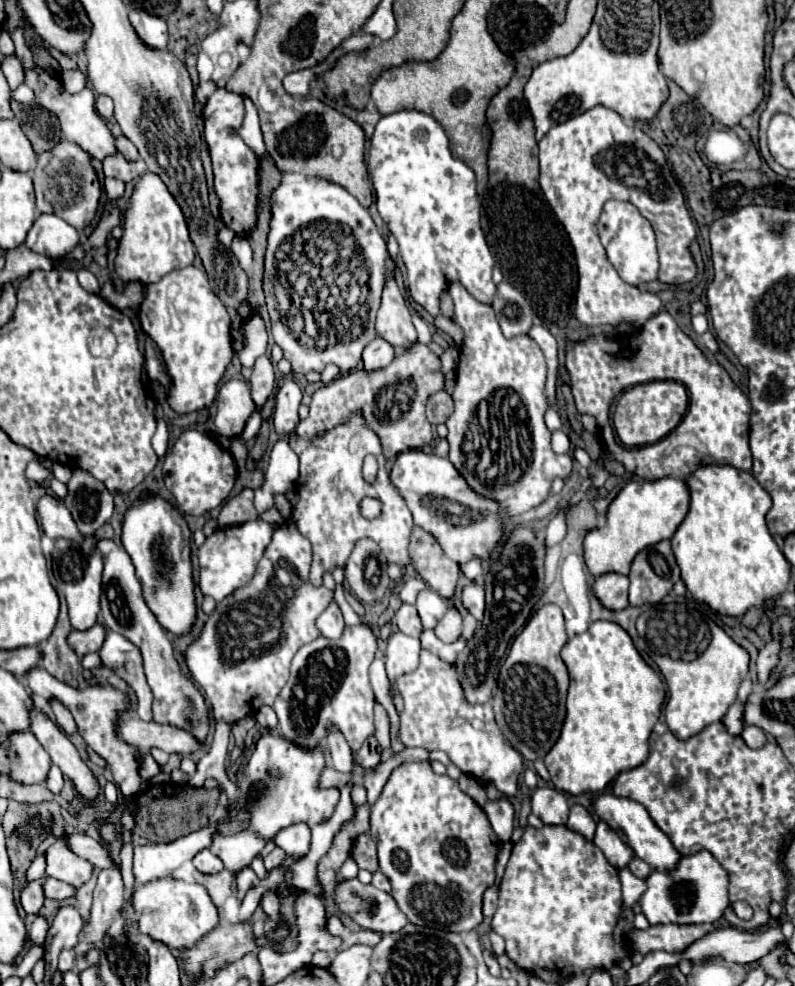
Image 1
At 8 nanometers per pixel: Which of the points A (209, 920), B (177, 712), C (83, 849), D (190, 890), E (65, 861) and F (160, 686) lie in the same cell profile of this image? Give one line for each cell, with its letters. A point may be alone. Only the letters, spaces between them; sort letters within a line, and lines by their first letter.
A D
B F
C
E

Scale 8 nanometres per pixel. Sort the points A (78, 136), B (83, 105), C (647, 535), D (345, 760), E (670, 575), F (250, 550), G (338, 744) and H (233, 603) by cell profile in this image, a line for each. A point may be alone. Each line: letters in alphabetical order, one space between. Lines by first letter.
A B
C
D G
E
F
H

